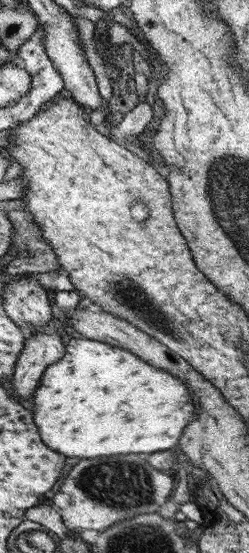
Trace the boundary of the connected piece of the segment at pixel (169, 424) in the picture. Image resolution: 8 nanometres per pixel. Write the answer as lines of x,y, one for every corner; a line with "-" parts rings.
74,334
67,335
65,341
65,355
45,369
33,397
33,417
47,447
63,453
63,457
77,460
129,453
146,456
177,448
183,428
191,423
195,414
185,383
109,343

